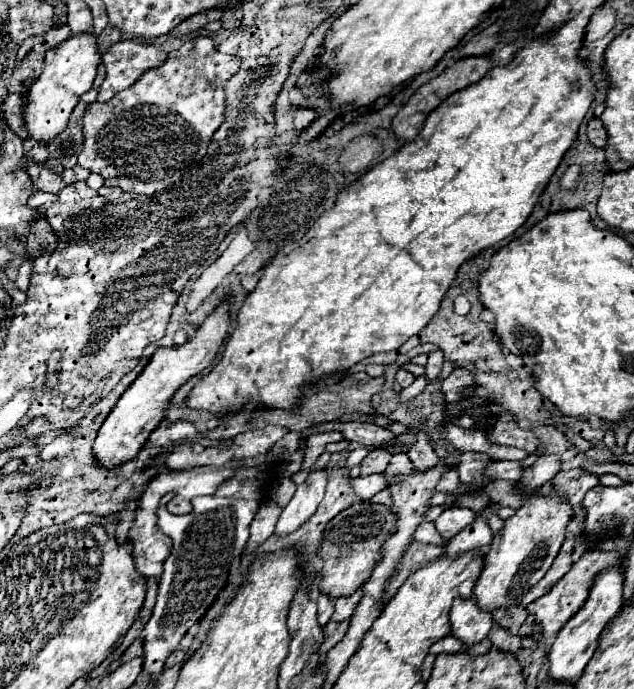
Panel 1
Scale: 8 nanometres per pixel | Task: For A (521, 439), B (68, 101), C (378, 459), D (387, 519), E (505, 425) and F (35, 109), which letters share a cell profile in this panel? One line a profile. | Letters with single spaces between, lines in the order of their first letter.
A E
B F
C
D

